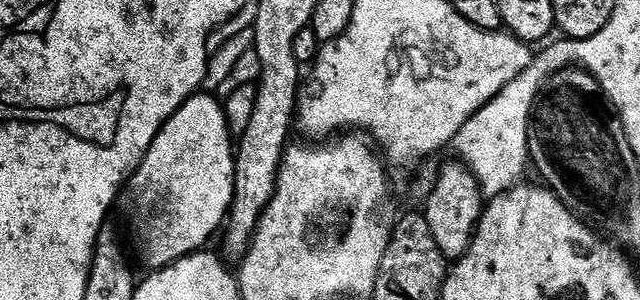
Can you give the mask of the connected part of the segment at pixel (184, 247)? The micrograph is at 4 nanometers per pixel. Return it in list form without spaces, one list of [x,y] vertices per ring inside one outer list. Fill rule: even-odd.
[[[205,91],[198,92],[196,95],[188,97],[184,103],[175,111],[175,115],[171,115],[171,119],[159,131],[159,135],[155,135],[155,143],[151,143],[151,147],[147,151],[147,155],[143,159],[143,163],[137,168],[133,176],[129,178],[123,189],[123,205],[125,201],[125,217],[129,220],[129,233],[133,236],[133,245],[137,248],[137,253],[141,256],[141,261],[146,265],[146,270],[156,271],[163,269],[167,265],[172,265],[174,261],[178,261],[180,257],[187,253],[198,252],[202,248],[201,245],[213,233],[213,225],[220,226],[226,220],[229,212],[229,204],[233,201],[233,171],[235,168],[235,138],[229,131],[229,124],[225,118],[225,111],[220,100],[216,101],[213,97],[208,97]]]

